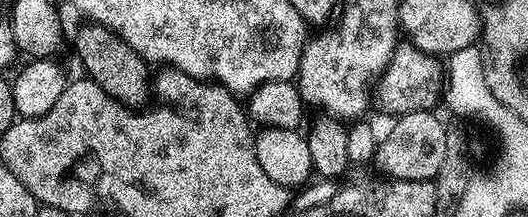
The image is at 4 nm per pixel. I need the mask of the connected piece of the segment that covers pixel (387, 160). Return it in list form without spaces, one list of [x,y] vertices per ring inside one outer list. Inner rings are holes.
[[[415,110],[410,111],[409,114],[403,115],[394,122],[396,124],[390,129],[387,137],[385,135],[380,140],[371,162],[380,176],[399,180],[421,180],[423,182],[430,182],[435,179],[439,168],[444,162],[447,144],[446,131],[448,128],[435,114],[437,113],[434,110]]]

